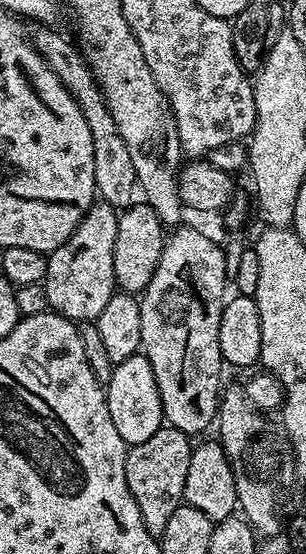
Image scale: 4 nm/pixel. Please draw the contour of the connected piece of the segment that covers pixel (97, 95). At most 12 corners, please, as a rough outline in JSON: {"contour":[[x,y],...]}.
{"contour":[[42,25],[34,48],[84,113],[96,192],[143,202],[128,145],[81,50]]}

